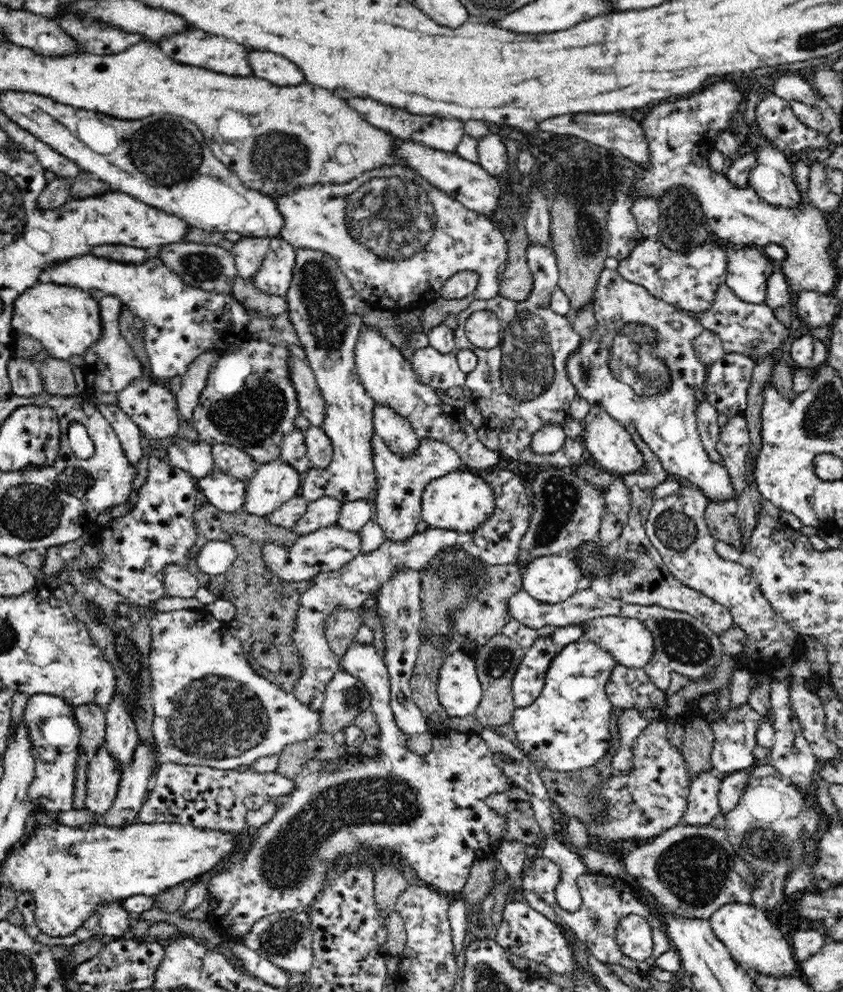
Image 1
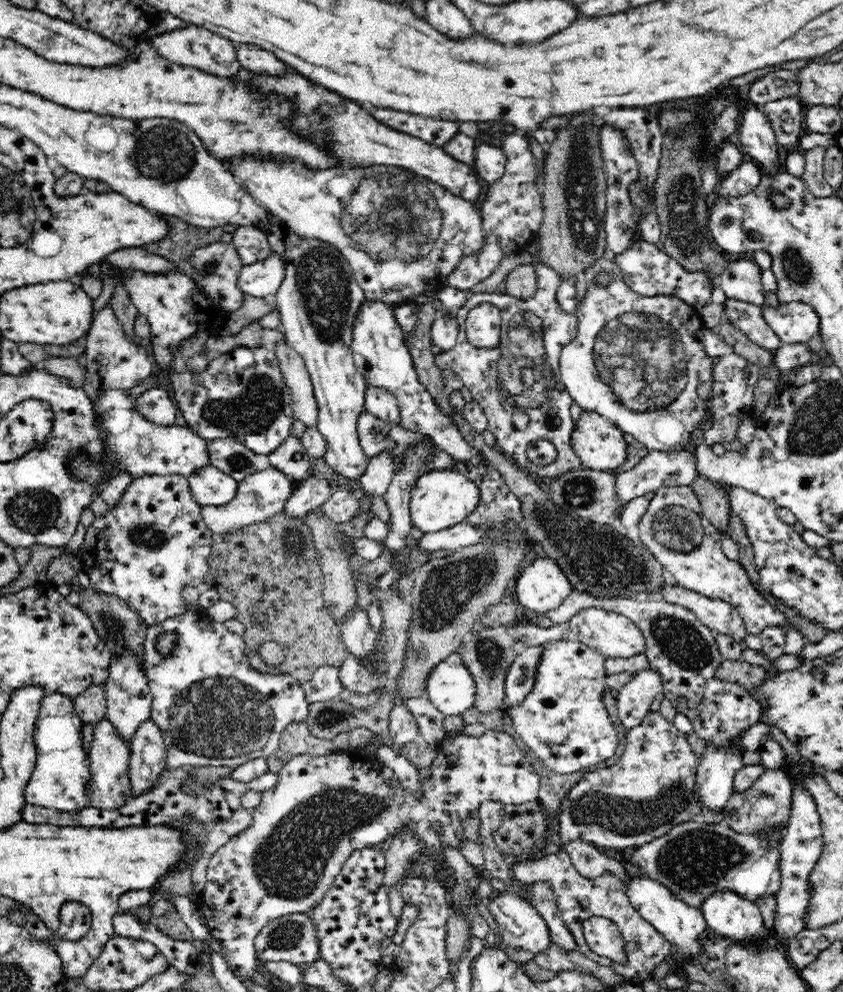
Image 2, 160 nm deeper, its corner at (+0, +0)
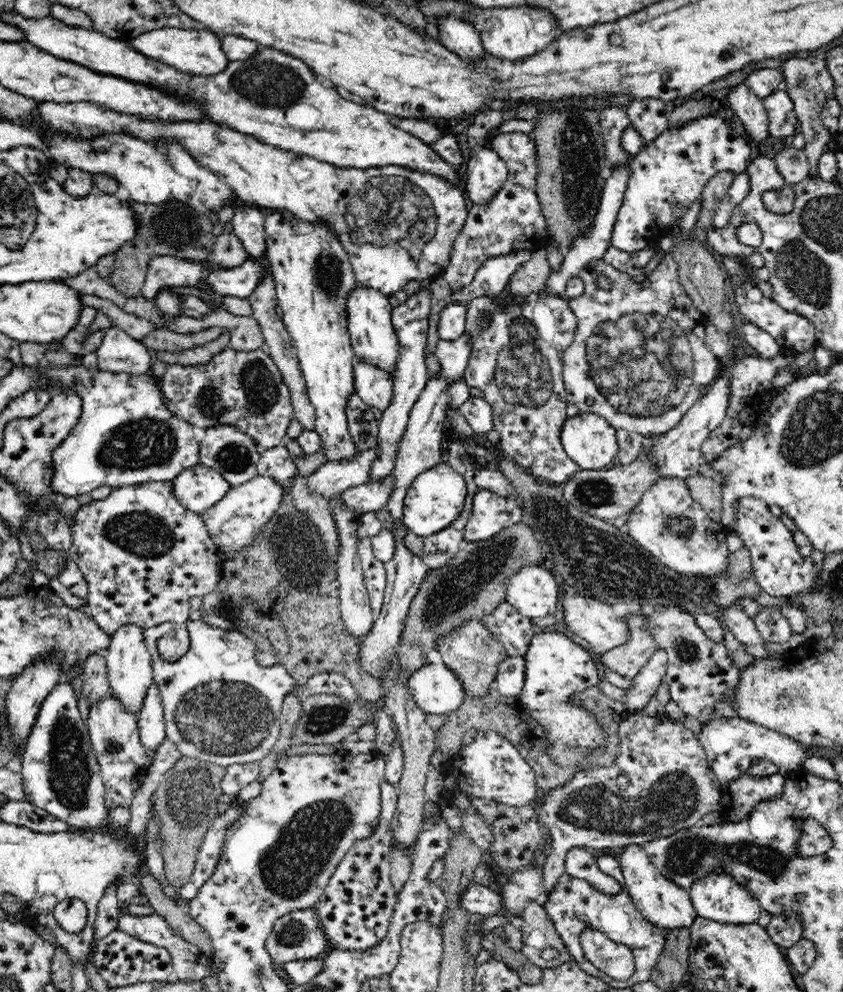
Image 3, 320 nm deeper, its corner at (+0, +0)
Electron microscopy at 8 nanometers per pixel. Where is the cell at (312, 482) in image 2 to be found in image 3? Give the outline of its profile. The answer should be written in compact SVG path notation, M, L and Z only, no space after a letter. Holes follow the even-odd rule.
M378 444L363 451L356 451L355 457L351 460L328 461L317 468L311 475L306 477L306 483L310 491L320 494L330 500L334 495L340 495L353 486L365 485L370 476L370 466L378 458Z

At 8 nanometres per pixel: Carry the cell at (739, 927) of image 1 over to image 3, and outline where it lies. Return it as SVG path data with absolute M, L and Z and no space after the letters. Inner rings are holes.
M708 873L696 880L688 891L693 907L698 916L724 924L746 925L756 923L763 911L760 902L744 886L738 885L730 873Z

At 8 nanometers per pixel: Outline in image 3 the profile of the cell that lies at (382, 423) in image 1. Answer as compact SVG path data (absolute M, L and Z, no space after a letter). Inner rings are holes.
M356 360L354 366L355 392L368 406L380 411L392 404L393 379L384 370L368 364L368 361Z

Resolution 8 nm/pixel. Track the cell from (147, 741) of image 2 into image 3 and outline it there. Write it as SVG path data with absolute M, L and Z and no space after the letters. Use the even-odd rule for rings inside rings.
M152 683L145 694L143 705L136 714L137 736L147 749L156 752L160 743L167 738L165 731L164 709L160 700L160 691Z

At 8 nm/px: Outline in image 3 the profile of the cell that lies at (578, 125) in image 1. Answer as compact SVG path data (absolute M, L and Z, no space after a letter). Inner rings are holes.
M657 98L634 99L626 109L632 127L644 139L644 145L650 144L668 127L671 105Z

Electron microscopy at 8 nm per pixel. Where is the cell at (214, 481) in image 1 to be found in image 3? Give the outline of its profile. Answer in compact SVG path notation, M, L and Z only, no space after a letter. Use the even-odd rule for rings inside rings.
M202 464L182 470L171 481L176 500L199 515L222 500L232 487L223 474Z

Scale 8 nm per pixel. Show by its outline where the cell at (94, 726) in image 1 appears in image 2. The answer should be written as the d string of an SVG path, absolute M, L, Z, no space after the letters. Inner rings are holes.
M90 685L73 698L75 713L83 723L96 724L106 717L107 702L102 685Z

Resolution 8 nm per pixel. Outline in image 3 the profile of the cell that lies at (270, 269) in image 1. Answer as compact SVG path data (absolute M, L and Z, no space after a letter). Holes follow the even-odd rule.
M248 258L241 266L232 270L209 270L206 285L220 297L248 299L254 293L254 289L260 286L260 280L266 274L264 268L266 267L258 265L256 260Z

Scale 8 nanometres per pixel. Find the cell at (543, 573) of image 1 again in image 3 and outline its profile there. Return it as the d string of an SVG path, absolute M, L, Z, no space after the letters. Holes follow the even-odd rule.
M530 564L520 568L506 584L505 601L529 619L554 614L558 608L558 577L541 567Z

